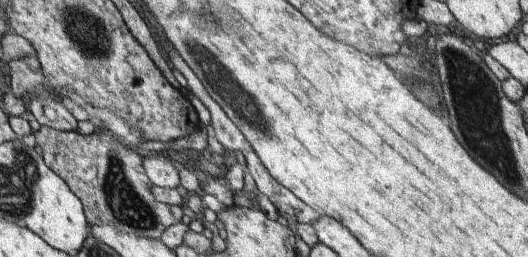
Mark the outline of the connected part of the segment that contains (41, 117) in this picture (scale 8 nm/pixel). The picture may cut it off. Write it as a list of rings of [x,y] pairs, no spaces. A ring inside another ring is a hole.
[[[31,95],[26,98],[37,122],[58,131],[77,131],[77,120],[61,103]]]

